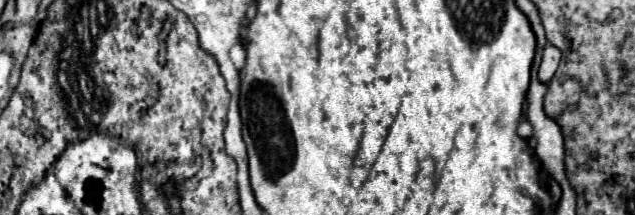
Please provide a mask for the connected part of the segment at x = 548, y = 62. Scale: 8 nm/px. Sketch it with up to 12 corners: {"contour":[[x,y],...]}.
{"contour":[[547,45],[539,81],[551,81],[561,61],[561,49]]}

